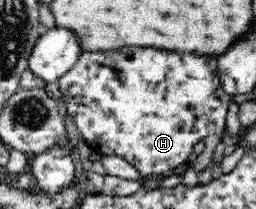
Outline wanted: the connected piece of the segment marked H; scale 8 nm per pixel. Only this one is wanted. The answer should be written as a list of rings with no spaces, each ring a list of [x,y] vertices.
[[[122,47],[120,49],[112,49],[108,51],[96,51],[92,53],[83,52],[75,63],[72,69],[69,69],[60,79],[57,79],[57,84],[60,93],[63,95],[63,101],[68,107],[68,114],[74,120],[77,130],[80,131],[81,137],[93,149],[94,152],[103,155],[120,155],[124,157],[130,165],[133,165],[142,176],[160,175],[160,173],[168,173],[172,169],[176,169],[182,163],[189,163],[194,157],[194,145],[198,141],[202,141],[206,135],[218,135],[223,133],[226,128],[226,116],[228,107],[234,97],[228,95],[221,86],[217,74],[218,56],[203,55],[194,53],[179,53],[171,50],[162,50],[152,47]]]

